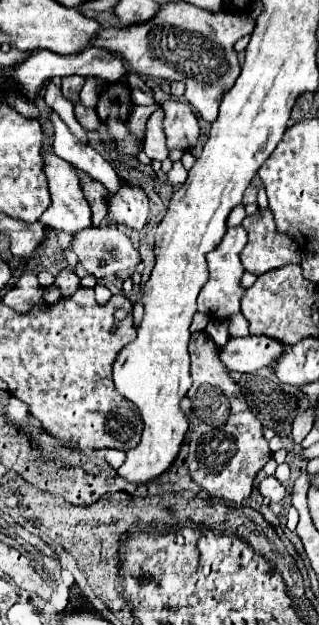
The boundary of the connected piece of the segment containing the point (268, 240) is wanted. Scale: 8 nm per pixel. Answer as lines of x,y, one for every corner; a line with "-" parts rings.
269,209
245,217
241,225
249,237
245,249
241,251
241,263
245,271
263,275
271,269
277,269
279,265
301,261
301,253
295,243
275,229
275,221

